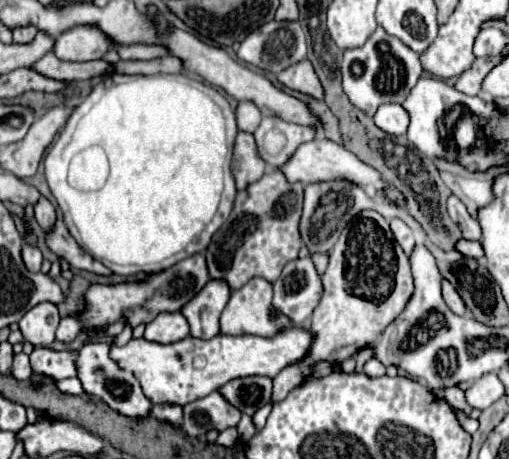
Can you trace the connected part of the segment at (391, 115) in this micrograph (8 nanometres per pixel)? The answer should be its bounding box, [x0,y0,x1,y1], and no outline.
[374,103,408,135]

